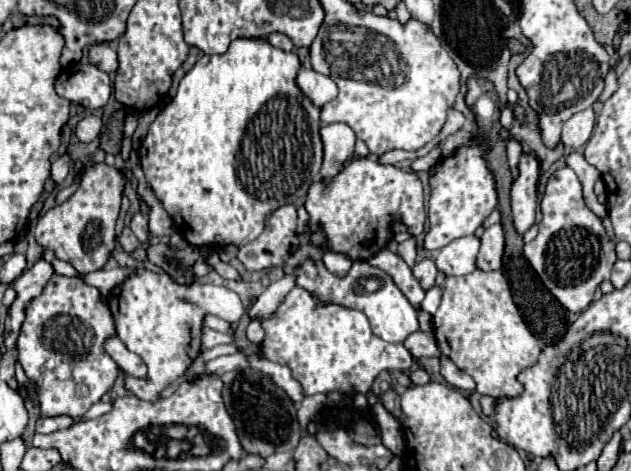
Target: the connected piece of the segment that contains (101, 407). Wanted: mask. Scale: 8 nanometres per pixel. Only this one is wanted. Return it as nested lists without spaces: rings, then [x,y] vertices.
[[[107,400],[107,402],[97,402],[97,404],[93,404],[93,406],[89,408],[89,412],[83,416],[83,420],[89,420],[89,418],[97,418],[97,416],[101,416],[101,414],[109,412],[111,408],[113,408],[113,402],[111,402],[111,400]]]

